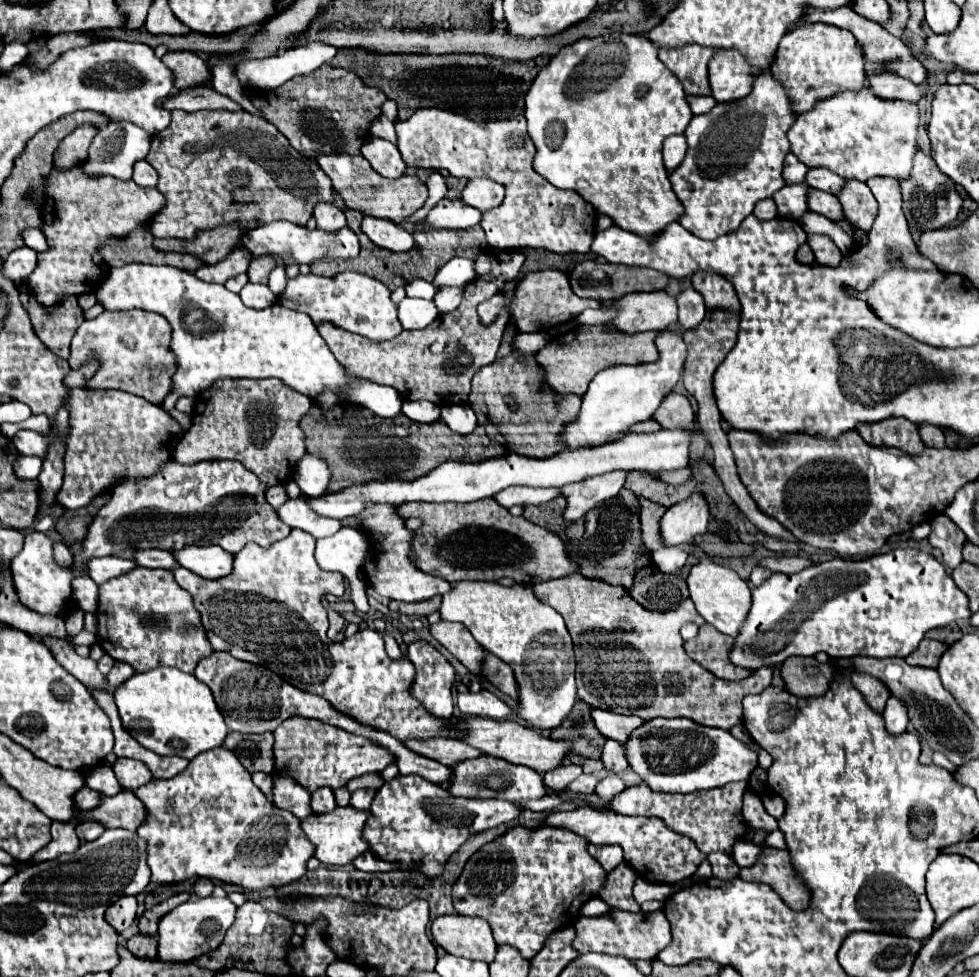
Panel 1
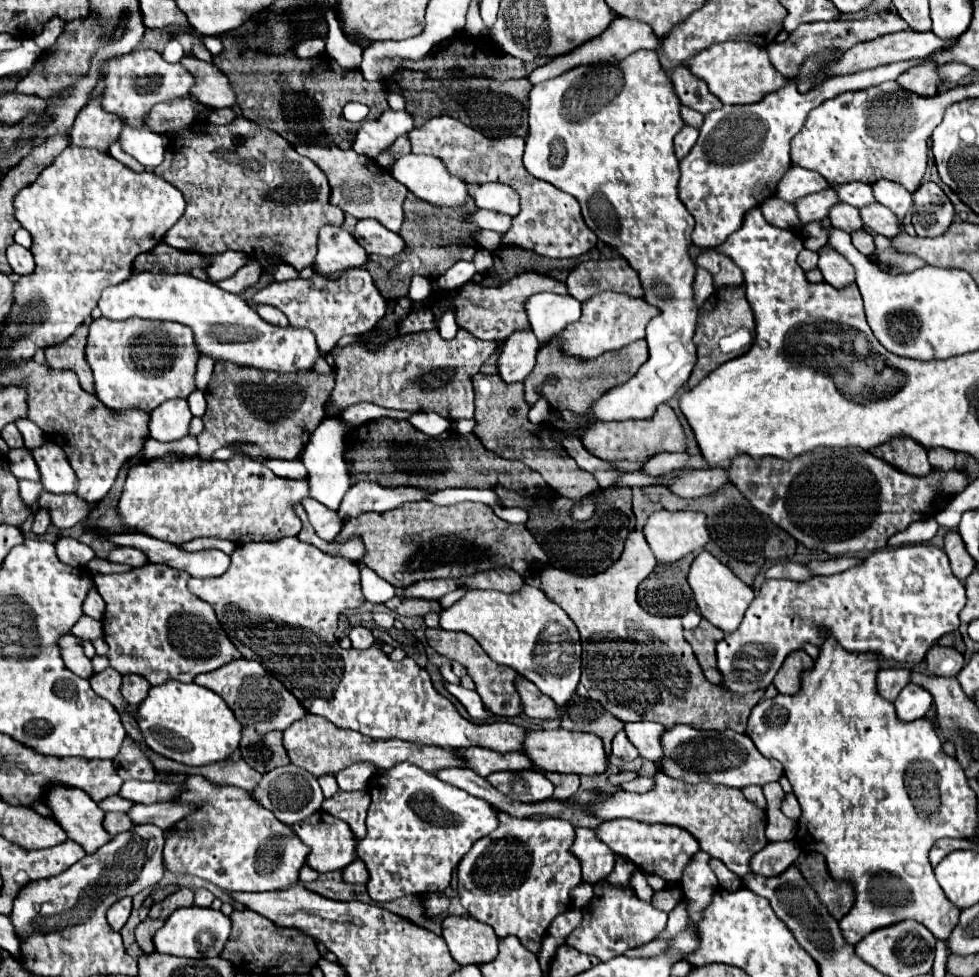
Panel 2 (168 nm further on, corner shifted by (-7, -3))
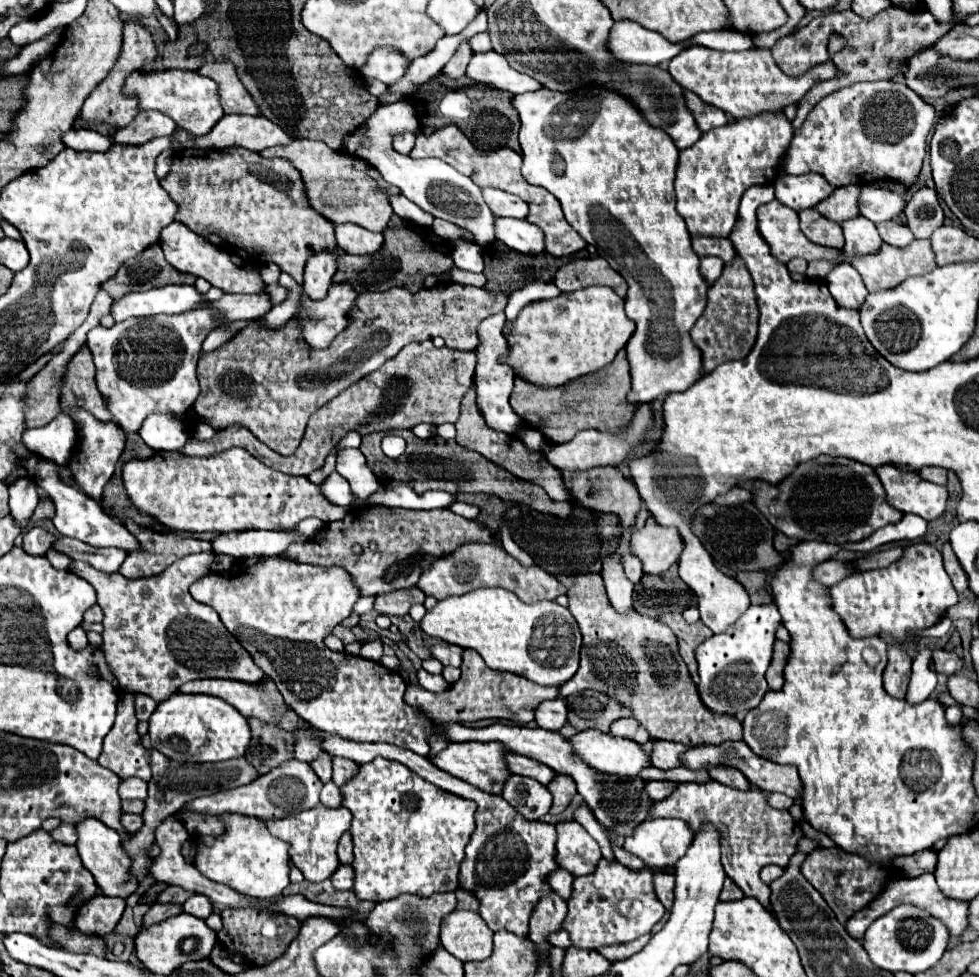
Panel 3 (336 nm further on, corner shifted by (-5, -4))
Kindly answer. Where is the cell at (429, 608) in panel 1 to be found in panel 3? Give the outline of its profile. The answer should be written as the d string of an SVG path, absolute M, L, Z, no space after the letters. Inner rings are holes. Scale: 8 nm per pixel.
M409 588L409 590L395 590L389 594L381 594L375 598L375 610L379 614L387 616L405 616L409 614L409 608L413 604L423 604L425 594L419 588Z

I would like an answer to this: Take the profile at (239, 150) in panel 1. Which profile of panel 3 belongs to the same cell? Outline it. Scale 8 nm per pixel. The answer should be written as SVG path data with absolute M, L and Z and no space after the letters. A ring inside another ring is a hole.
M185 148L173 154L171 172L161 178L161 186L169 192L169 196L179 204L179 212L175 216L177 222L183 222L189 230L203 236L217 248L237 254L243 262L253 262L261 266L263 262L275 262L283 272L287 272L297 284L303 284L303 268L305 260L321 250L335 250L335 224L331 224L323 214L317 214L313 206L309 206L309 198L305 196L305 184L301 182L301 174L297 174L295 166L283 158L263 158L259 152L243 150L243 148L227 148L227 150L195 150Z

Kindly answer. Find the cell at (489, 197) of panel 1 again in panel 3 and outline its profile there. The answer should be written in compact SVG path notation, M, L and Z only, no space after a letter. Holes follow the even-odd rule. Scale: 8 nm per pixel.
M483 188L483 198L495 216L511 216L511 218L527 216L527 210L529 210L527 204L515 194L509 194L497 188Z

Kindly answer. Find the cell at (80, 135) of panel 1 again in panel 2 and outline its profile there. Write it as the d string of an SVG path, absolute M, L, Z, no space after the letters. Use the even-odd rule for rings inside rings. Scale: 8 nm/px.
M93 95L75 119L71 129L71 143L107 151L107 141L117 141L123 125L125 123L119 115L107 113L101 107L101 95Z

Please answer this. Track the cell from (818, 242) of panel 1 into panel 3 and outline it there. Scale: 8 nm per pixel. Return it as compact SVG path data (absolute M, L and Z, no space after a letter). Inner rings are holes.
M837 264L825 278L829 292L835 302L845 308L861 308L861 302L867 296L867 288L859 276L859 272L851 264Z

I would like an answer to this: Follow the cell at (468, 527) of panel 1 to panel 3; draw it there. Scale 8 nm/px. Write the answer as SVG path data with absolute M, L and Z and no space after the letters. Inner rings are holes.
M367 506L351 510L343 520L325 524L315 538L305 544L293 544L285 552L287 558L299 562L313 562L321 566L343 566L361 588L363 596L379 596L401 588L413 588L421 572L431 568L441 556L453 554L459 546L469 542L495 544L497 536L475 520L453 514L451 510L405 510L387 506ZM361 544L363 554L353 554L353 546ZM369 544L375 544L375 550Z

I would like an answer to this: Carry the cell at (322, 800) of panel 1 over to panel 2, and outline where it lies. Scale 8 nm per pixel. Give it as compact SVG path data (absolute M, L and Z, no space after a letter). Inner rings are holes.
M323 775L323 777L319 777L319 785L321 785L321 789L323 789L323 795L325 797L331 797L331 795L335 795L337 793L337 781L335 781L335 777L333 775Z

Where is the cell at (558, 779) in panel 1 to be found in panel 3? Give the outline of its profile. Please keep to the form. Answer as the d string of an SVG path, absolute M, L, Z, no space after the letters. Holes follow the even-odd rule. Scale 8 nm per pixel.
M557 774L553 778L553 782L549 782L549 792L553 794L553 806L551 806L551 814L561 814L573 800L575 796L575 784L573 778L569 778L567 774Z

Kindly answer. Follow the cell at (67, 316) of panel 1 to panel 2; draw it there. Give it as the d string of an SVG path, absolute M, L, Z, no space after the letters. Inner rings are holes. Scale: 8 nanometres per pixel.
M81 325L73 337L63 341L63 345L45 349L45 359L51 369L71 369L77 373L81 387L87 393L95 393L93 373L85 359L85 345L87 345L87 327Z

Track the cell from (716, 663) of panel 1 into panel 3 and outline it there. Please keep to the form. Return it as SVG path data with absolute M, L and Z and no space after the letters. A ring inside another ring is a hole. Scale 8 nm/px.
M675 612L675 614L663 614L663 616L659 616L659 620L665 622L665 624L677 634L681 658L683 658L685 664L689 666L689 672L691 672L693 682L697 682L697 660L695 660L695 650L697 650L697 646L699 646L701 642L705 642L707 638L711 638L713 632L711 632L703 622L687 624L679 612Z

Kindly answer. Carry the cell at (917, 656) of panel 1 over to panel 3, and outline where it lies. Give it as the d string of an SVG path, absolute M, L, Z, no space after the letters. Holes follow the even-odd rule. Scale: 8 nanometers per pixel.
M935 650L933 652L933 666L935 666L935 672L939 674L955 674L963 668L963 660L955 654L955 652L947 652L947 650Z

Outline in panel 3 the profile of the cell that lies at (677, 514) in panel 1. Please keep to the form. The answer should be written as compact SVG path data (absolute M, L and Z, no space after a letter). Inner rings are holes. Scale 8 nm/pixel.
M649 516L645 526L631 536L631 546L647 574L663 574L669 570L685 548L679 530L675 526L661 526L653 516Z

